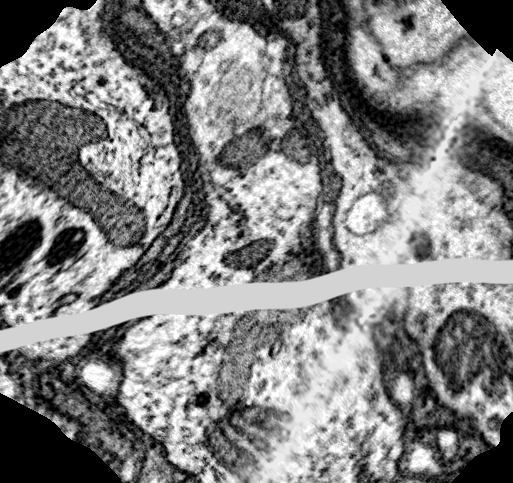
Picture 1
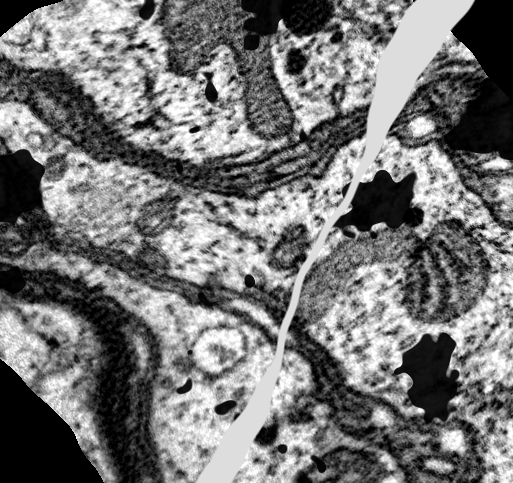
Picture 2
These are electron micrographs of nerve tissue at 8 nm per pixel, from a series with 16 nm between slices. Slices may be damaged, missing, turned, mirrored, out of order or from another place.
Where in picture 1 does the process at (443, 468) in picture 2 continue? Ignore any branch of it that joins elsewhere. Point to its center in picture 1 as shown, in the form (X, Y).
(448, 437)

